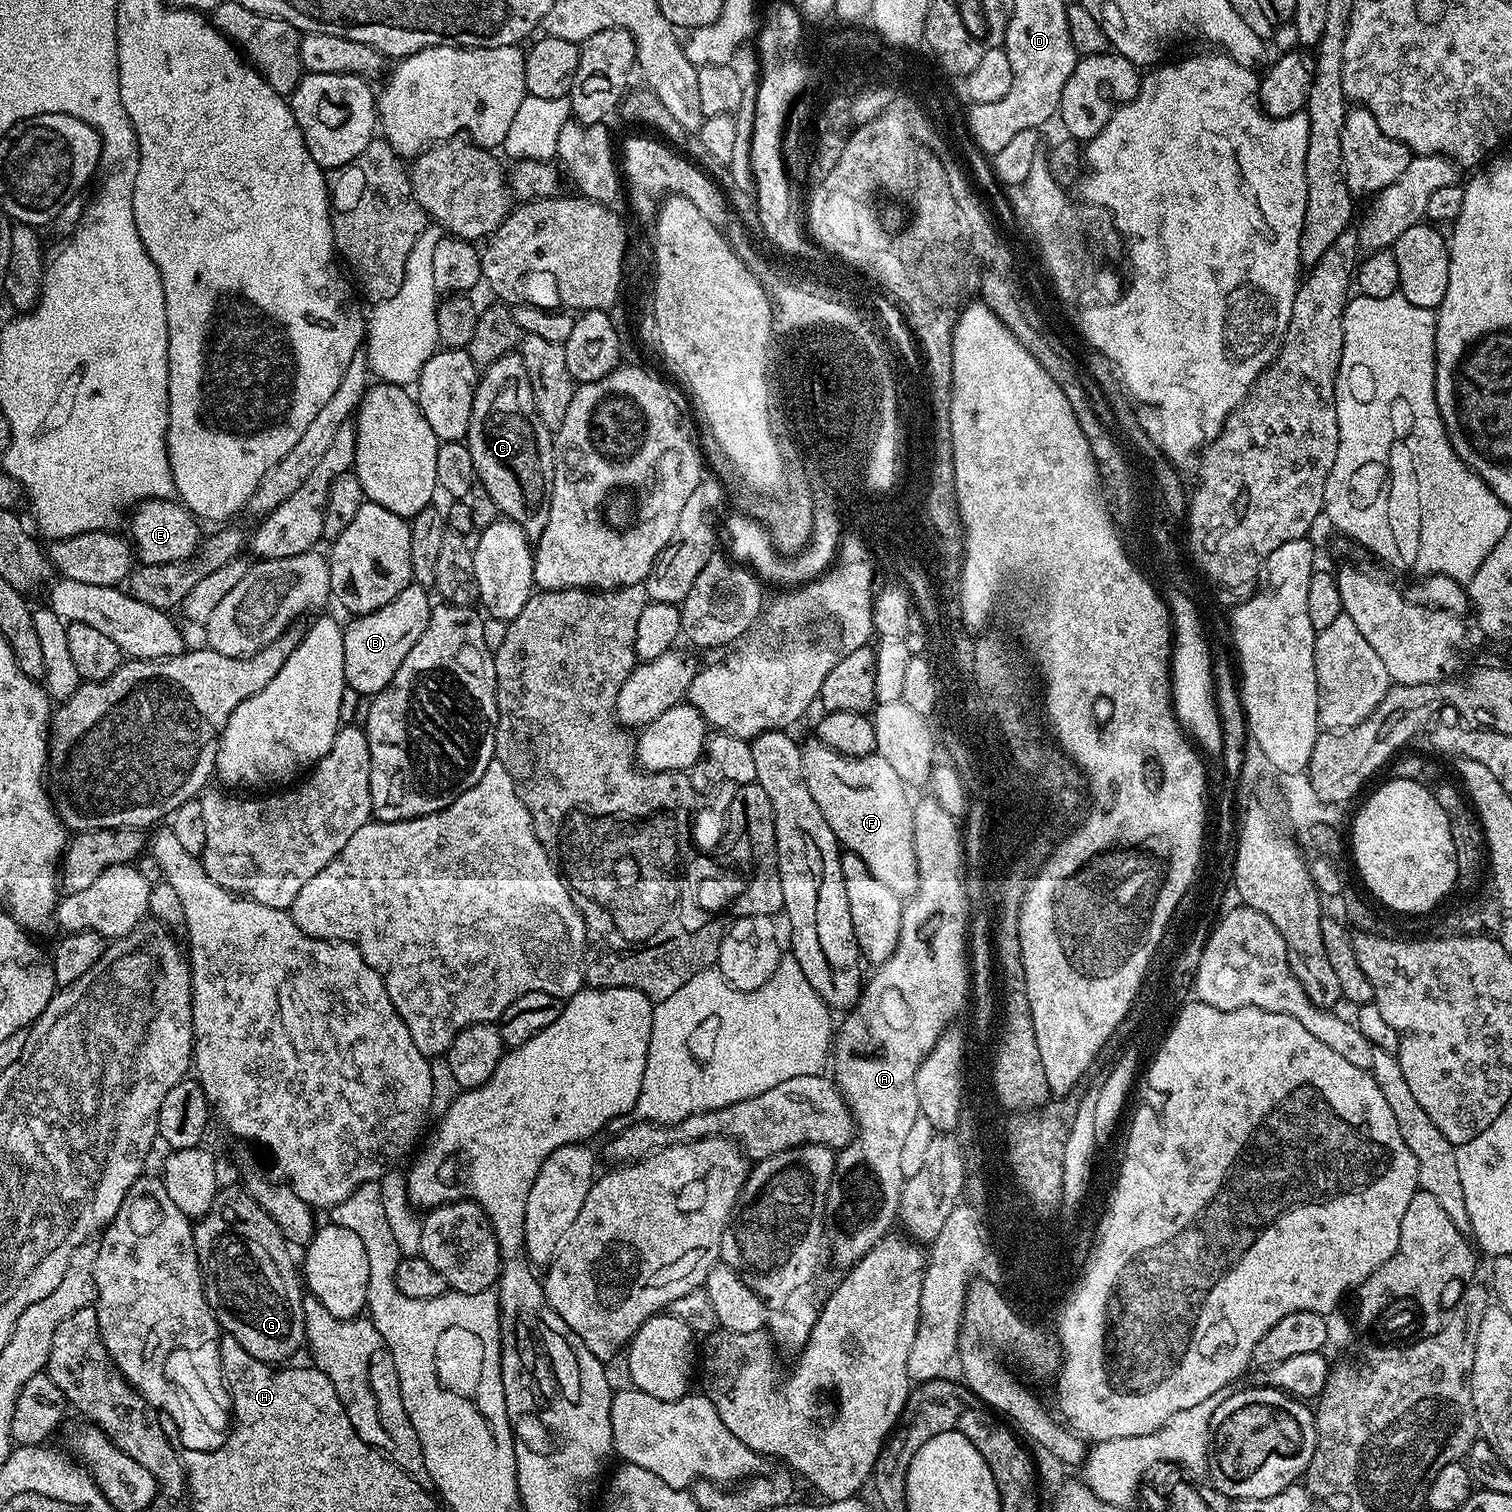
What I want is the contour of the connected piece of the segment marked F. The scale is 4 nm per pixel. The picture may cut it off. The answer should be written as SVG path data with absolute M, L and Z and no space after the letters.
M816 738L803 741L802 755L806 786L837 840L870 866L874 878L890 886L900 897L911 897L920 883L920 871L914 846L914 804L904 793L904 780L878 754L849 758Z

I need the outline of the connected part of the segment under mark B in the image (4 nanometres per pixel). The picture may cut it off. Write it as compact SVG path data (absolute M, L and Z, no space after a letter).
M407 584L386 606L365 616L356 616L344 628L344 682L349 689L361 692L365 698L371 698L382 691L398 674L398 666L406 659L406 654L414 650L414 642L422 638L422 630L430 622L434 607L428 601L429 589L421 584Z

